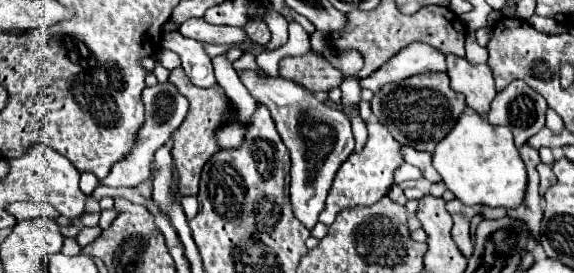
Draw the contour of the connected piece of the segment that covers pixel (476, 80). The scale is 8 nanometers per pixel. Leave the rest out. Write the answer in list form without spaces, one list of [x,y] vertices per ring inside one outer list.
[[[447,56],[447,74],[451,78],[451,88],[455,92],[461,92],[467,98],[467,106],[479,112],[479,116],[487,116],[489,104],[495,98],[495,82],[485,68],[485,64],[469,64],[465,58],[459,56]]]

